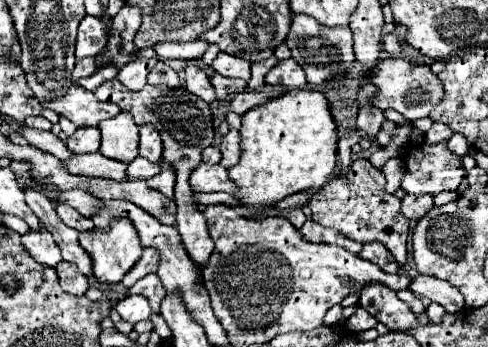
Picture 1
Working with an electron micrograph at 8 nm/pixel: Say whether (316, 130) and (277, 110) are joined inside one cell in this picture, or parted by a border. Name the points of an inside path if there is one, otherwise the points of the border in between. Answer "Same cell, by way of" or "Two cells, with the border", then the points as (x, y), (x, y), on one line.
Same cell, by way of (298, 123)

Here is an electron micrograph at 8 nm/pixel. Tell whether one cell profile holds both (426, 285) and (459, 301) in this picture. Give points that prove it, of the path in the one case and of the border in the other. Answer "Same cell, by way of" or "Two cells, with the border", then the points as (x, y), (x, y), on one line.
Same cell, by way of (443, 291)

